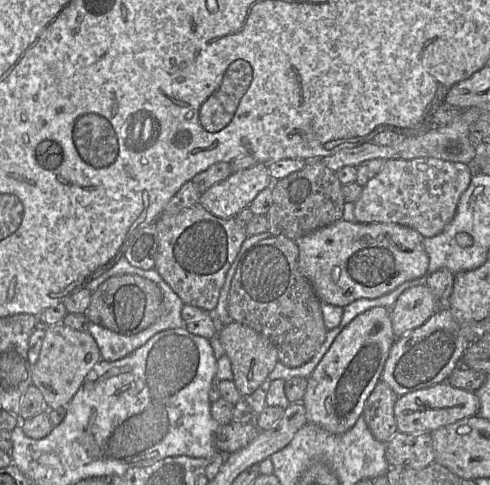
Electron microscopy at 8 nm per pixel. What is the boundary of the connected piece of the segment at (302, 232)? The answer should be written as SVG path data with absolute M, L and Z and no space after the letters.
M321 160L307 161L303 169L274 181L272 183L272 204L266 214L268 232L273 236L282 235L297 241L307 234L342 220L345 204L342 187L336 172L326 167Z

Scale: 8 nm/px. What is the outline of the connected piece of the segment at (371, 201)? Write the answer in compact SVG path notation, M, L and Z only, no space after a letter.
M437 158L387 160L379 174L370 179L354 203L358 223L392 223L410 227L424 238L440 234L452 221L462 193L472 178L467 164Z

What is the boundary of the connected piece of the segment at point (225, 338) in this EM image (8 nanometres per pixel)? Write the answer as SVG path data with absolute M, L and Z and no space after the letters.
M236 321L227 324L218 333L218 338L230 359L235 386L243 397L247 397L255 392L273 371L278 362L278 351L268 338Z

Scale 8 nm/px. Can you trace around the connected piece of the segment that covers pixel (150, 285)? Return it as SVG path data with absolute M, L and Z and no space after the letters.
M121 274L105 280L93 293L86 318L117 334L136 335L154 324L163 313L163 295L153 281L135 274Z

